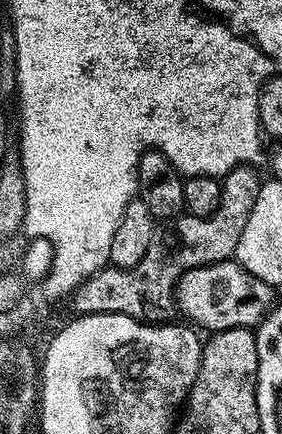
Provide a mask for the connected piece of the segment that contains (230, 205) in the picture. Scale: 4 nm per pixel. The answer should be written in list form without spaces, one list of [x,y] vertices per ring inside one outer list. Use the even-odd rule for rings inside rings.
[[[236,166],[230,174],[224,175],[221,187],[221,203],[211,216],[196,218],[190,214],[178,216],[162,225],[147,248],[147,256],[139,260],[130,270],[112,264],[94,270],[85,283],[78,286],[71,295],[73,314],[77,316],[120,316],[133,318],[142,324],[165,324],[175,314],[177,281],[188,270],[203,268],[216,262],[227,262],[234,257],[243,228],[247,225],[256,197],[263,183],[256,169]]]

